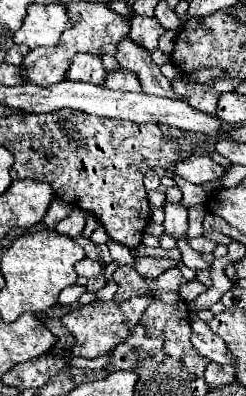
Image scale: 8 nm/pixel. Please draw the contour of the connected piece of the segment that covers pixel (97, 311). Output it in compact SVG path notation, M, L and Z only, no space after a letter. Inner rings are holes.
M132 297L128 301L116 303L116 301L94 301L90 305L82 305L78 311L72 311L70 315L66 315L66 319L62 319L66 323L66 327L70 329L70 333L76 337L76 345L72 351L50 351L50 353L58 353L62 357L76 355L76 357L86 357L86 359L94 359L100 355L110 353L118 343L122 343L126 337L130 337L132 329L136 327L136 323L140 321L144 309L150 305L150 297Z

